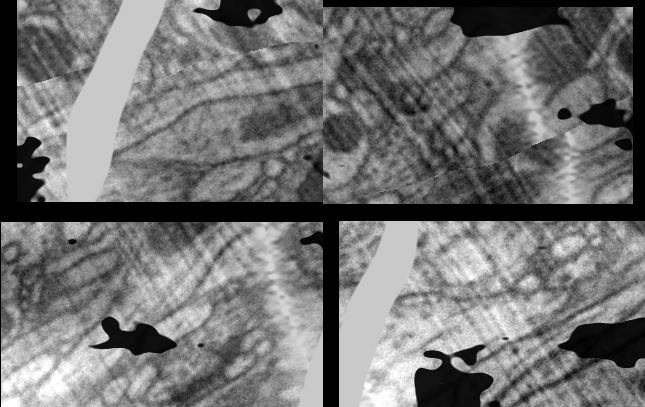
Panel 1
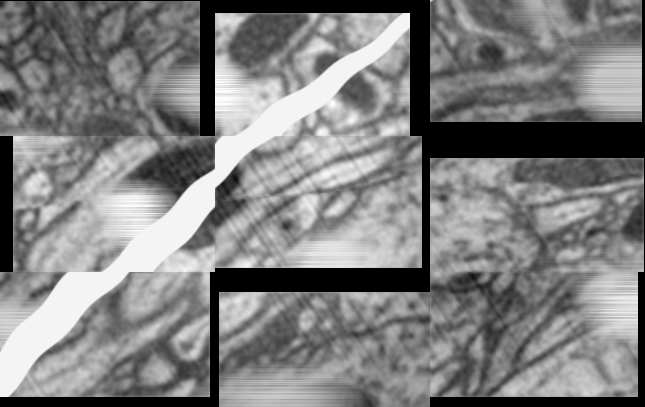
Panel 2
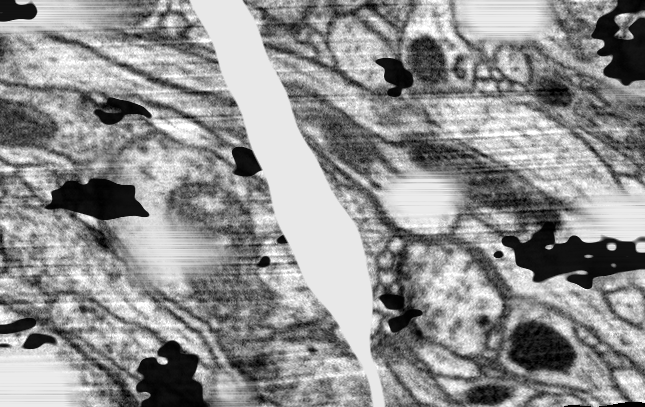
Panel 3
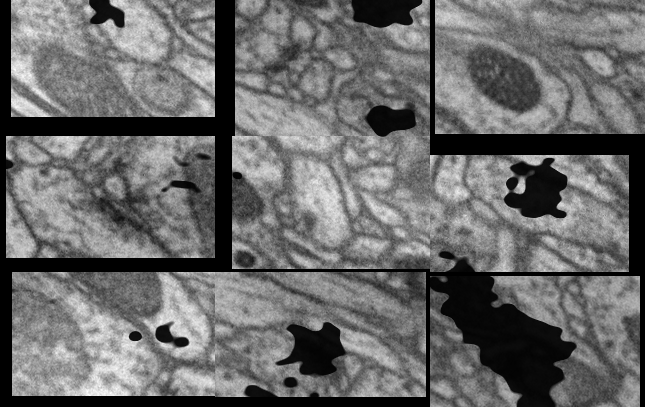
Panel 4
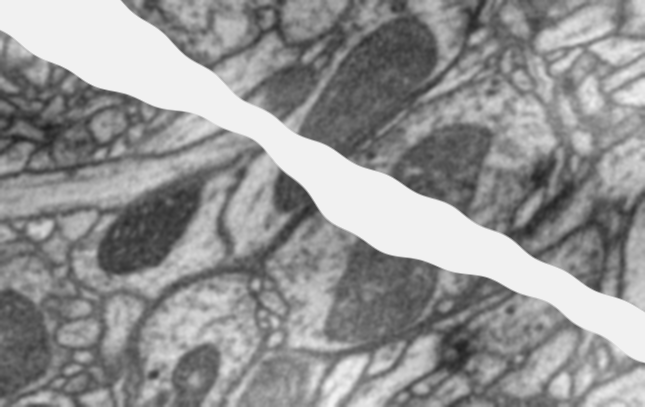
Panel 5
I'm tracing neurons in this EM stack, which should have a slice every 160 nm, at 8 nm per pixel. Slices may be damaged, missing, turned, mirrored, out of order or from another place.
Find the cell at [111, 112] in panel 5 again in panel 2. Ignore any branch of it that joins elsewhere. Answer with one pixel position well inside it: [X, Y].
[112, 27]

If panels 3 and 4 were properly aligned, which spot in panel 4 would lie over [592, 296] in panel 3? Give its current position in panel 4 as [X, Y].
[358, 171]

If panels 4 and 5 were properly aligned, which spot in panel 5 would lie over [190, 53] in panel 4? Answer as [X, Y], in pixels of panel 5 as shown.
[259, 53]

